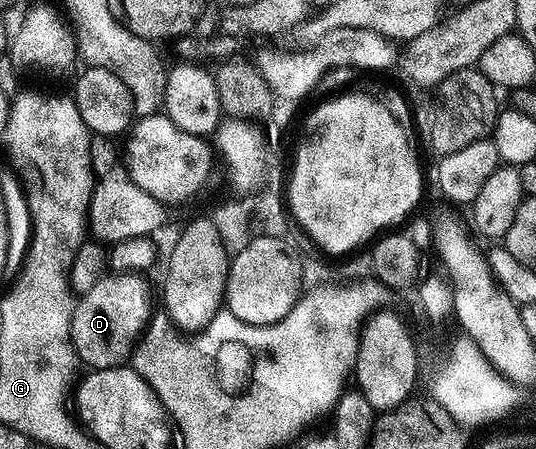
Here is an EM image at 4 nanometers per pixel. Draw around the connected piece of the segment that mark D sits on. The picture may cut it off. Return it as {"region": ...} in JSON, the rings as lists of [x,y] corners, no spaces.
{"region":[[[109,272],[99,279],[95,288],[91,288],[91,292],[80,295],[76,299],[71,320],[73,351],[84,365],[86,362],[89,370],[106,370],[130,361],[134,346],[137,345],[145,332],[145,327],[149,325],[155,314],[153,294],[149,291],[149,282],[145,278],[148,277],[141,272]]]}

